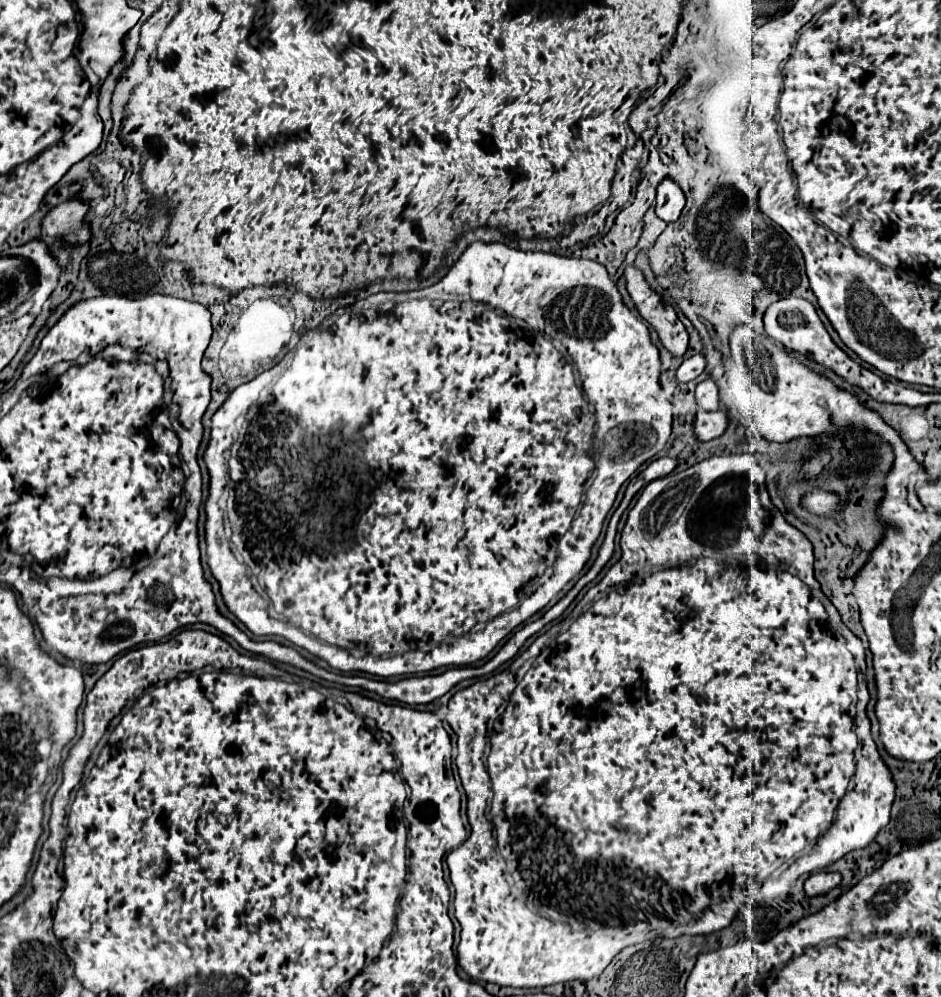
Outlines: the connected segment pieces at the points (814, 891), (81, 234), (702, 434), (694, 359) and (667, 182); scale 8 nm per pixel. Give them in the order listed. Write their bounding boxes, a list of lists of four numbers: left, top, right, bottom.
[[805,872,841,898],[43,200,91,244],[693,410,727,442],[677,354,705,382],[655,178,685,222]]

